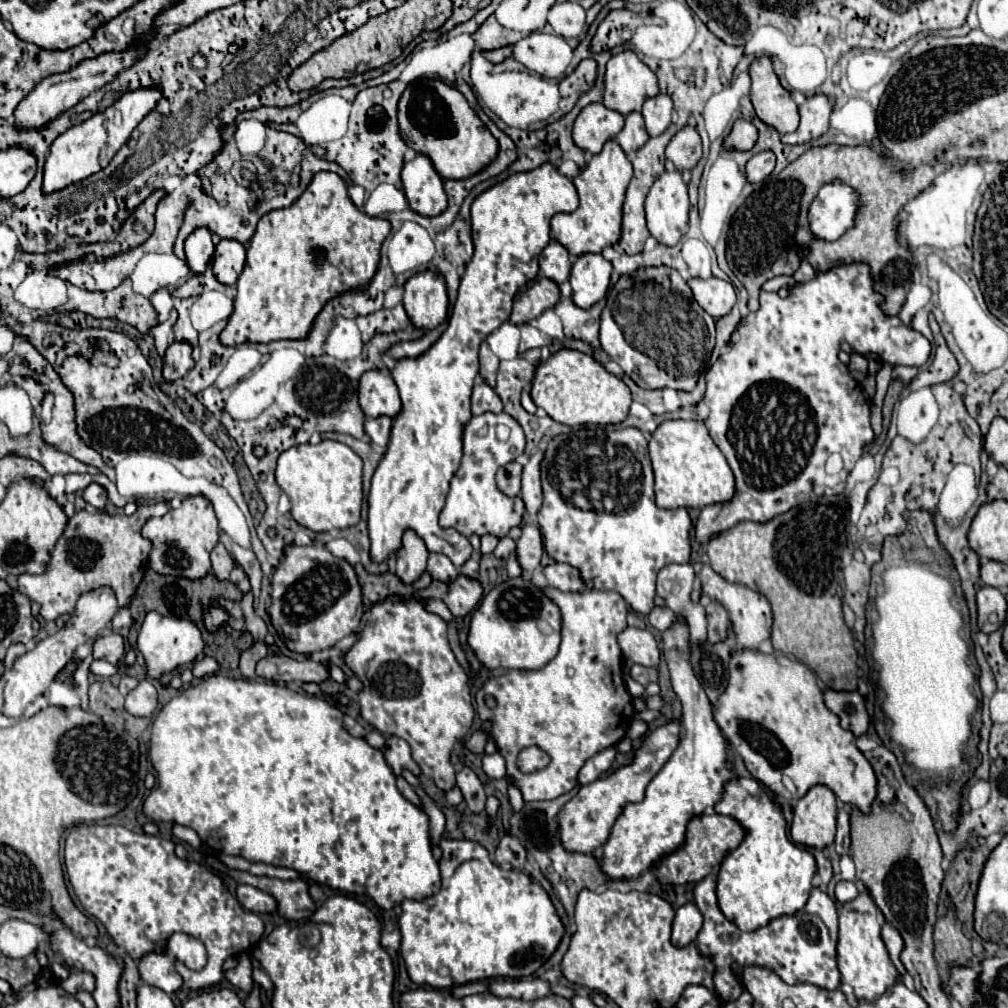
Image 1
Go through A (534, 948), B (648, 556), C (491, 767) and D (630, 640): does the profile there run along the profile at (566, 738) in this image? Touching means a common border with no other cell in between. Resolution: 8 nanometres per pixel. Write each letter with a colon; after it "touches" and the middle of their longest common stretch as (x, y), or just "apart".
A: apart
B: touches (615, 592)
C: touches (505, 762)
D: touches (619, 643)

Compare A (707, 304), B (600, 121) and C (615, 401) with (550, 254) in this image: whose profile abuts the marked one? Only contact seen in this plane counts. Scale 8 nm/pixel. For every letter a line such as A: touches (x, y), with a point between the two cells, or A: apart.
A: apart
B: apart
C: apart

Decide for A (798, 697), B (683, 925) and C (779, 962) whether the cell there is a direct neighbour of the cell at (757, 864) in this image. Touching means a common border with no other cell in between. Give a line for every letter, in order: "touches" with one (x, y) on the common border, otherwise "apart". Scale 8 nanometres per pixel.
A: touches (761, 785)
B: apart
C: touches (760, 926)

